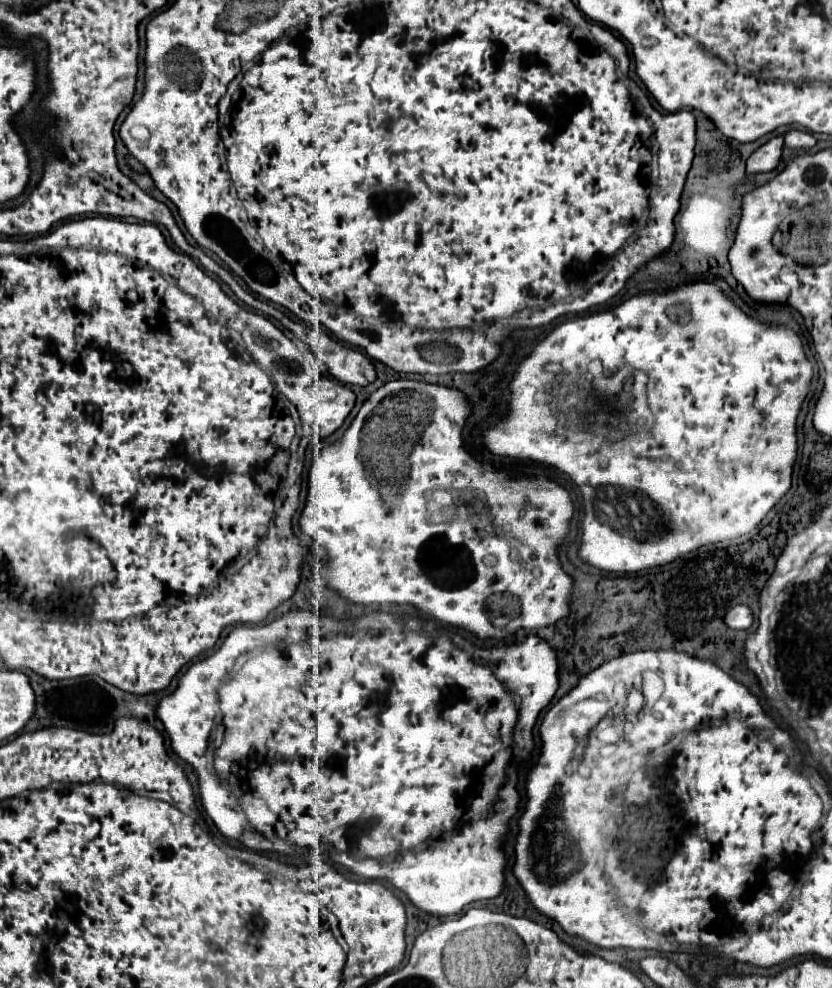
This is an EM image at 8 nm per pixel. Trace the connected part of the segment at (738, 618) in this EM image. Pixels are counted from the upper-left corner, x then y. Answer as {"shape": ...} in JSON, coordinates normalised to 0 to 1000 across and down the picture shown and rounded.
{"shape":[[[882,613],[877,619],[873,619],[870,630],[882,638],[899,638],[906,632],[906,621],[899,613]]]}

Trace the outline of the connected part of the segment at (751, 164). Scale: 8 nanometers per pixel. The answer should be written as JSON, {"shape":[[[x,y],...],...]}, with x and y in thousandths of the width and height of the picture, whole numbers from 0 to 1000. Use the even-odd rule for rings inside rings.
{"shape":[[[940,138],[928,140],[925,144],[921,144],[918,148],[913,148],[897,164],[897,176],[916,176],[916,174],[928,174],[935,164],[938,164],[938,156],[940,156]]]}

